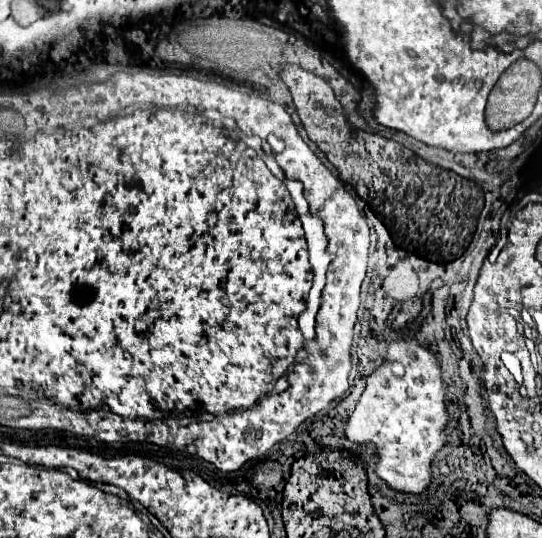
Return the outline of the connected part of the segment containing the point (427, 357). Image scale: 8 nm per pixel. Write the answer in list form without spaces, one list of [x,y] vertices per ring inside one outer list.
[[[393,341],[385,363],[367,377],[367,387],[347,421],[345,435],[355,443],[373,447],[379,455],[375,473],[393,489],[421,493],[427,489],[429,463],[445,443],[443,427],[449,415],[445,411],[445,393],[437,357],[415,341]]]

